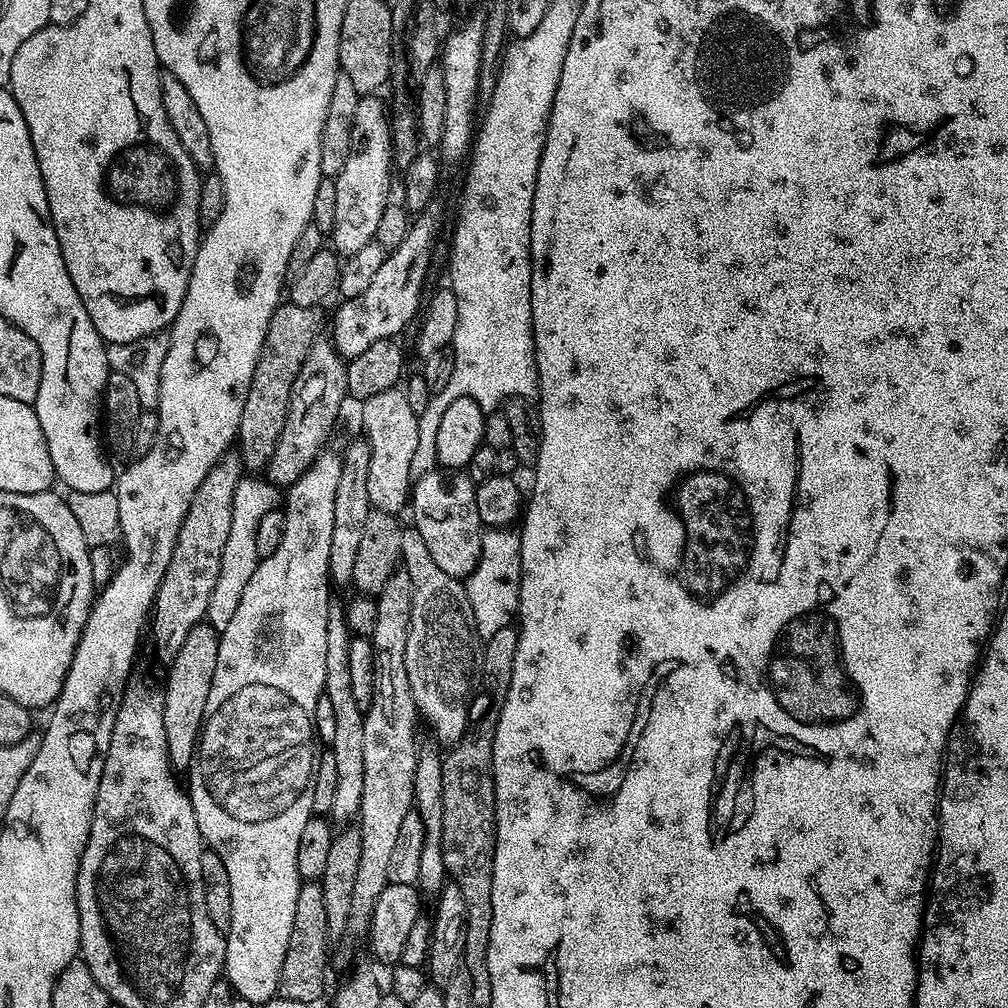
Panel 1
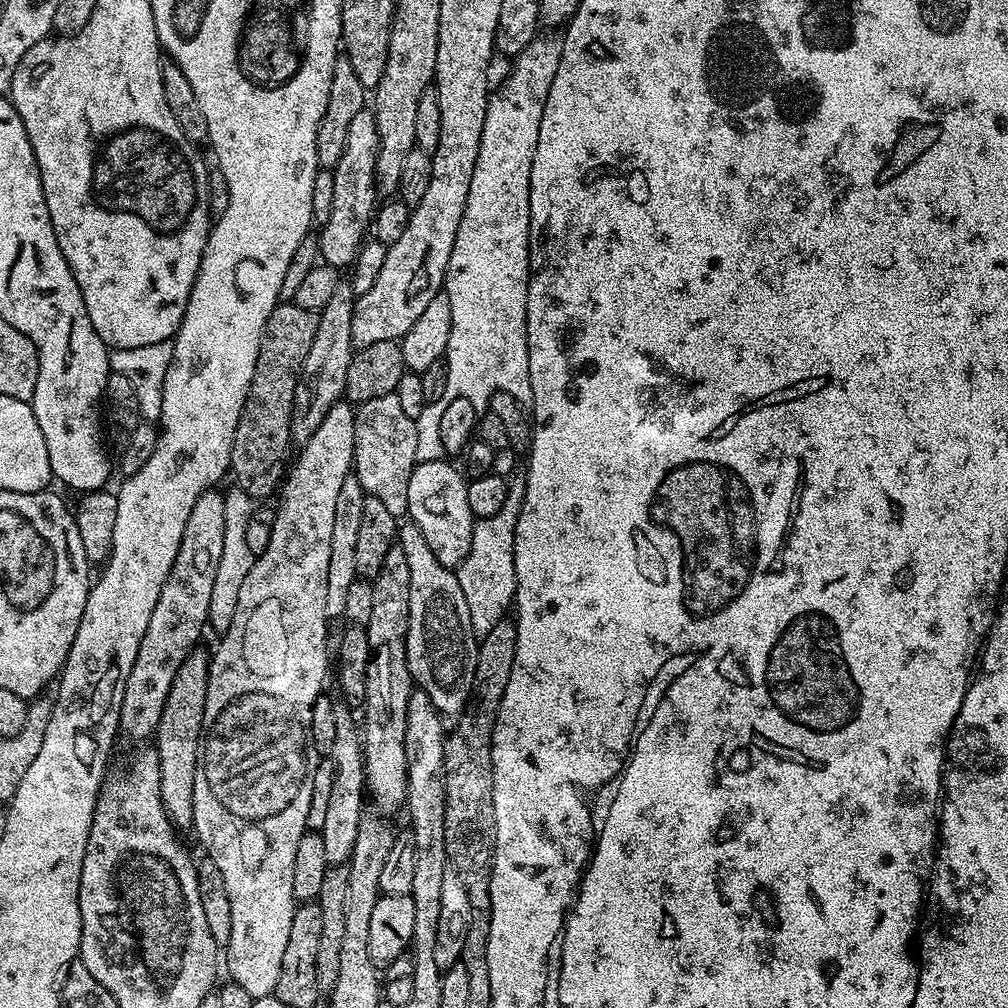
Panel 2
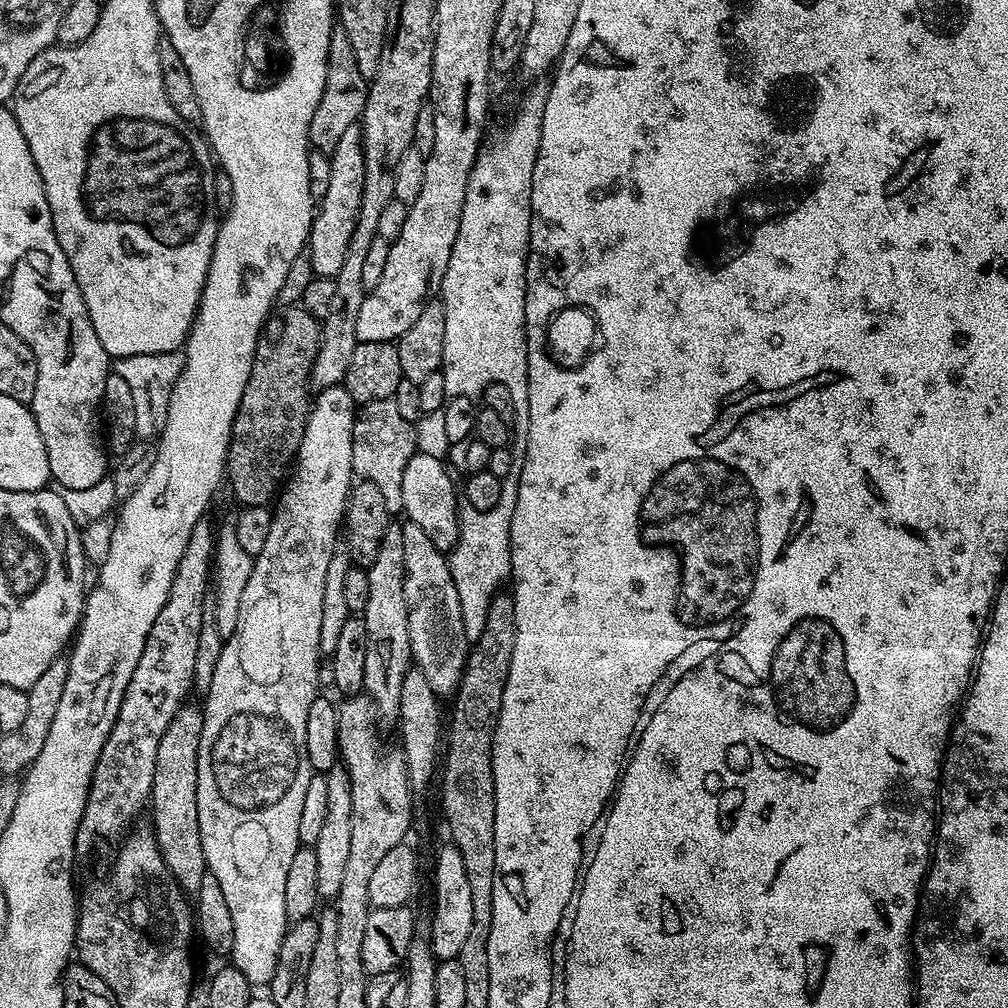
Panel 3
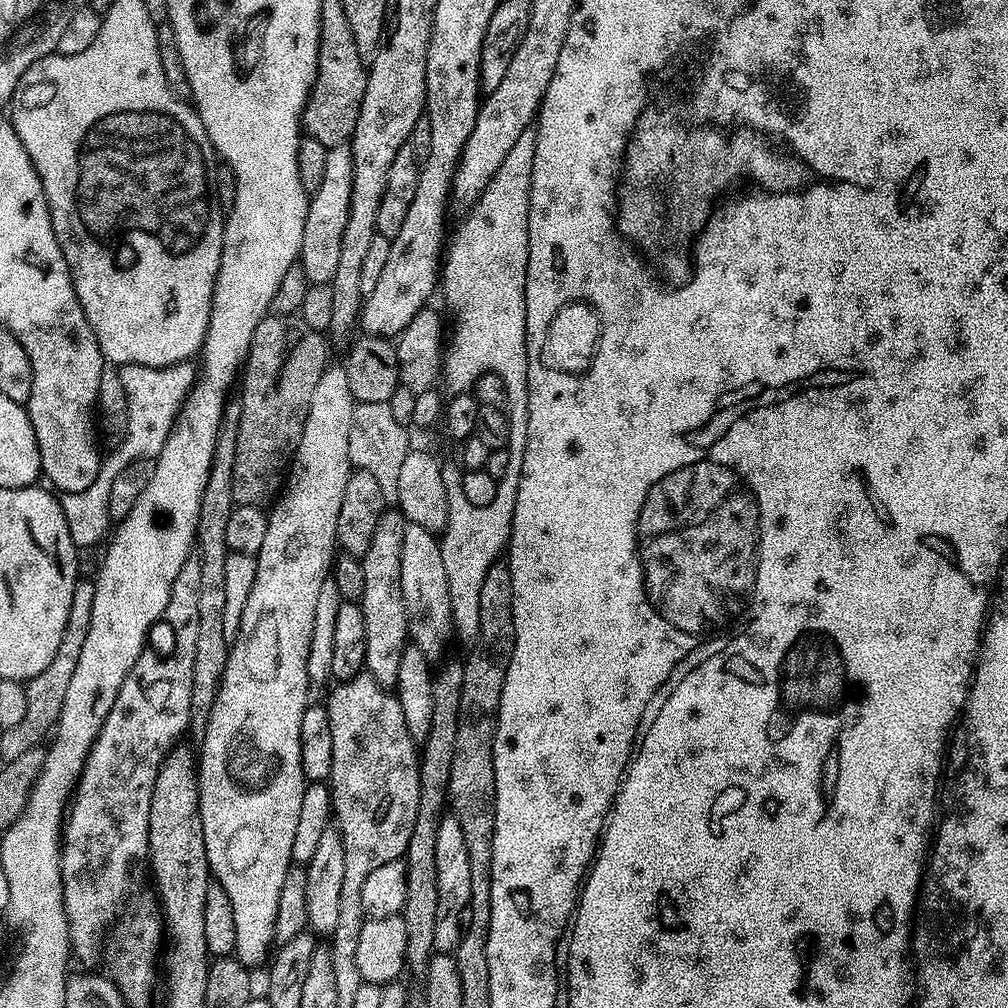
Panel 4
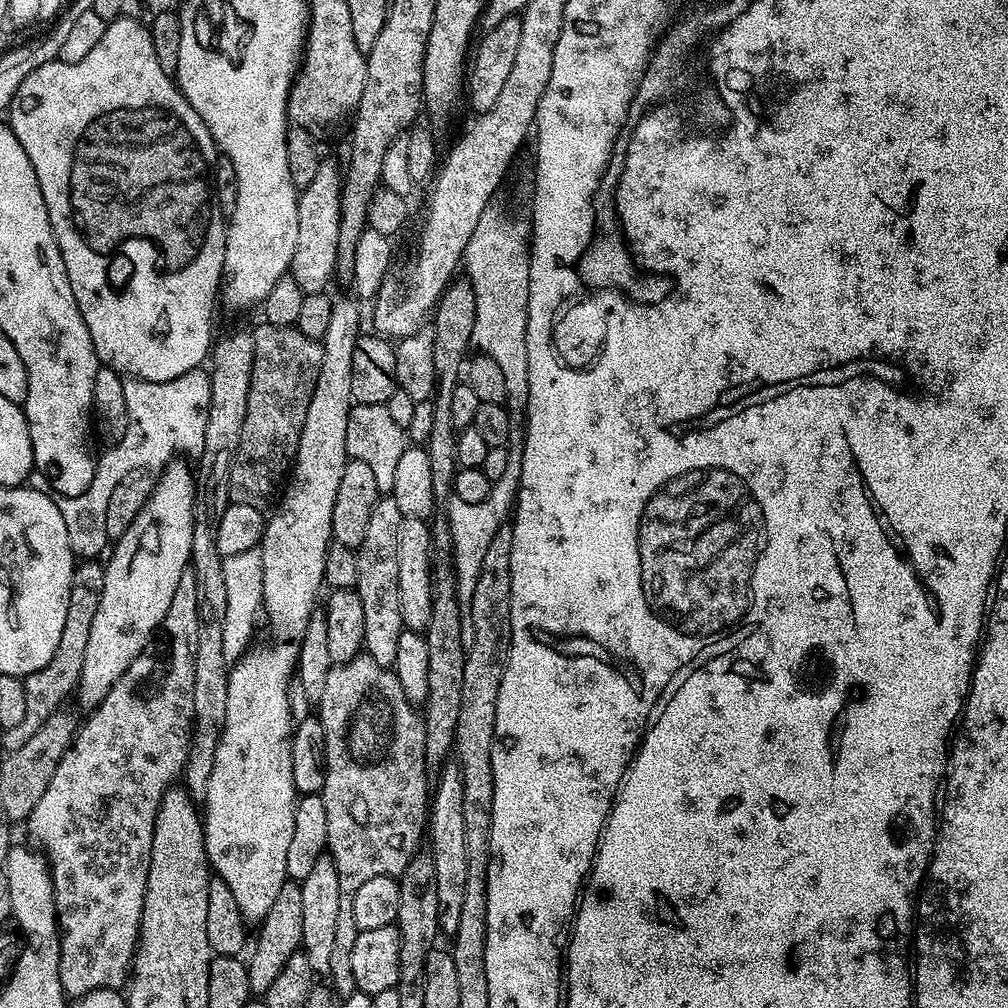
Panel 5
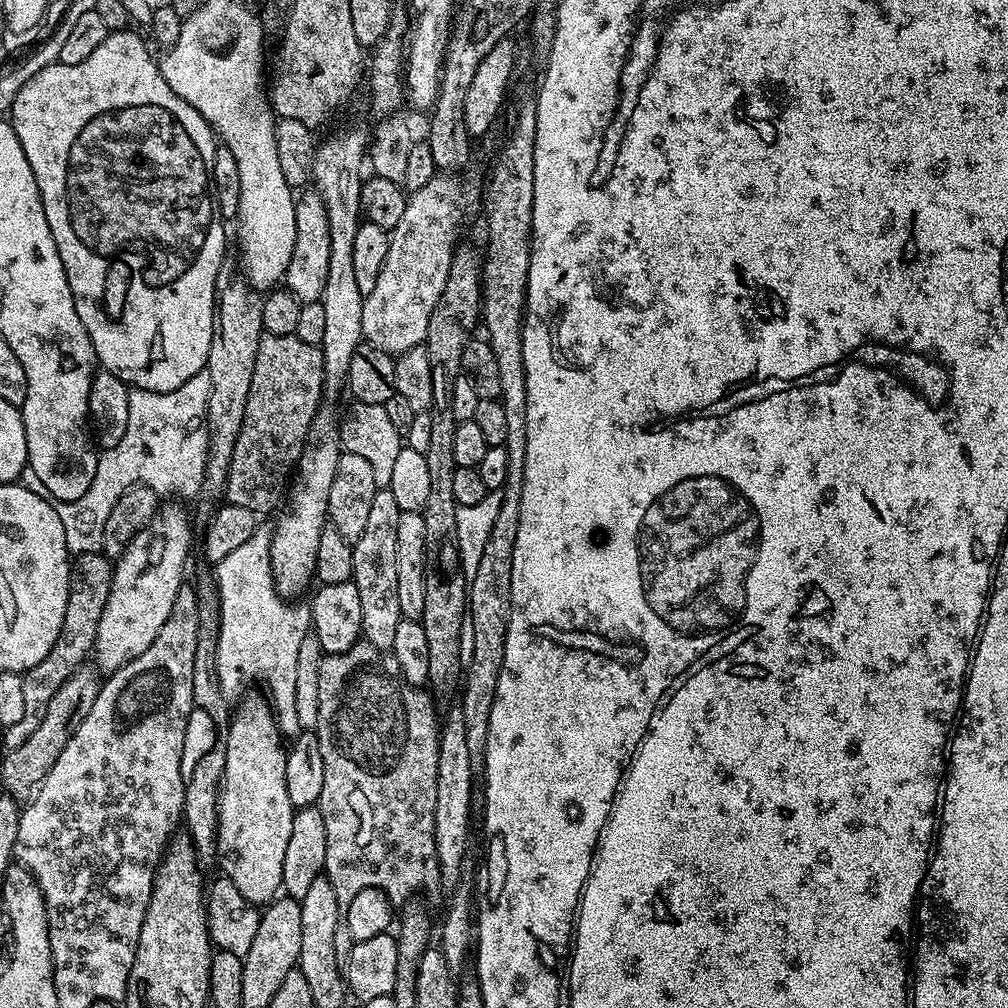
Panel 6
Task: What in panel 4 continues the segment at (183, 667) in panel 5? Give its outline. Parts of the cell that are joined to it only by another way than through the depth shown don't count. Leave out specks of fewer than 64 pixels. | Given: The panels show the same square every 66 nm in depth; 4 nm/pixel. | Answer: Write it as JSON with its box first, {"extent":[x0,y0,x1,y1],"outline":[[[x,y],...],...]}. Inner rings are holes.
{"extent":[60,554,201,966],"outline":[[[193,554],[178,570],[174,586],[170,586],[170,598],[162,617],[172,631],[172,653],[159,656],[145,650],[134,662],[126,682],[122,682],[122,690],[118,690],[118,698],[114,698],[114,706],[110,706],[110,714],[106,714],[106,722],[66,808],[60,845],[62,894],[70,952],[84,966],[92,966],[101,959],[102,941],[110,926],[117,923],[116,915],[128,896],[132,867],[136,860],[143,861],[148,855],[154,784],[162,762],[181,743],[180,735],[189,731],[192,722],[190,690],[198,639],[201,575],[199,555]]]}

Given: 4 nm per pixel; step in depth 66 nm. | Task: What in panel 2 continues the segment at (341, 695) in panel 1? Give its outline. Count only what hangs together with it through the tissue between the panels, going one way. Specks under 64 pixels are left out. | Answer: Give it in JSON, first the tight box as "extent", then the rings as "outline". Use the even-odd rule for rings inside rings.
{"extent":[318,703,366,866],"outline":[[[337,703],[334,710],[334,750],[331,762],[334,766],[334,786],[330,790],[330,806],[326,806],[326,818],[318,829],[326,849],[326,862],[330,866],[347,863],[358,838],[358,826],[366,815],[366,777],[364,774],[364,746],[358,720],[352,717],[353,709],[347,703]]]}

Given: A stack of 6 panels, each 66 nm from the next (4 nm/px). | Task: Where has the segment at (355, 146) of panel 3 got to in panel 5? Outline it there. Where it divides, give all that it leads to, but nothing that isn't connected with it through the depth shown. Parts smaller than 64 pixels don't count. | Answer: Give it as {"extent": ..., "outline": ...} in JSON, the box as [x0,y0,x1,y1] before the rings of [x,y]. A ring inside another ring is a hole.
{"extent":[290,162,342,296],"outline":[[[328,162],[318,166],[310,186],[299,189],[298,202],[298,243],[294,245],[294,258],[290,275],[304,291],[305,296],[325,291],[328,283],[336,276],[338,258],[338,226],[340,225],[340,193],[342,172]]]}

